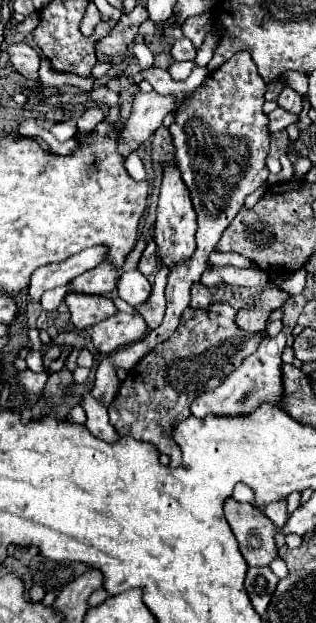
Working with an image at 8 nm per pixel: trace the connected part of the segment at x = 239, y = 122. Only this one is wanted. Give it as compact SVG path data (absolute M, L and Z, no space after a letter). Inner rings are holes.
M236 53L222 67L208 73L204 83L186 99L186 103L176 111L174 123L168 127L174 147L176 147L176 163L182 173L182 179L192 195L194 211L198 215L198 251L190 263L182 263L182 267L174 267L168 273L166 287L166 315L158 329L150 331L138 343L132 343L98 365L96 383L90 391L96 401L104 407L110 407L120 389L120 379L116 375L118 369L130 371L140 359L144 359L158 343L166 341L176 327L180 325L180 317L184 309L190 305L190 289L200 281L202 273L208 269L208 255L216 249L222 233L236 217L244 199L256 191L266 179L266 157L270 147L270 131L268 131L268 115L262 111L264 105L266 83L260 77L250 53Z

